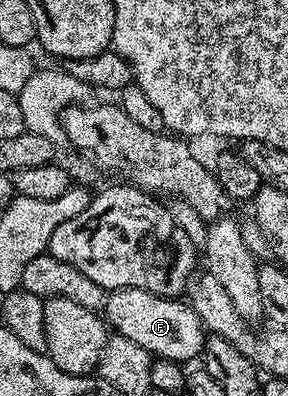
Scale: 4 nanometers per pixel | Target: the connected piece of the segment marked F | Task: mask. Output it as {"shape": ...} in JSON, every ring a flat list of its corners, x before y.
{"shape":[[114,288,105,297,103,316,116,335,131,338,131,342,143,346,150,356,186,362,202,355,207,336,192,306,181,302,177,298,151,294,138,288]]}

